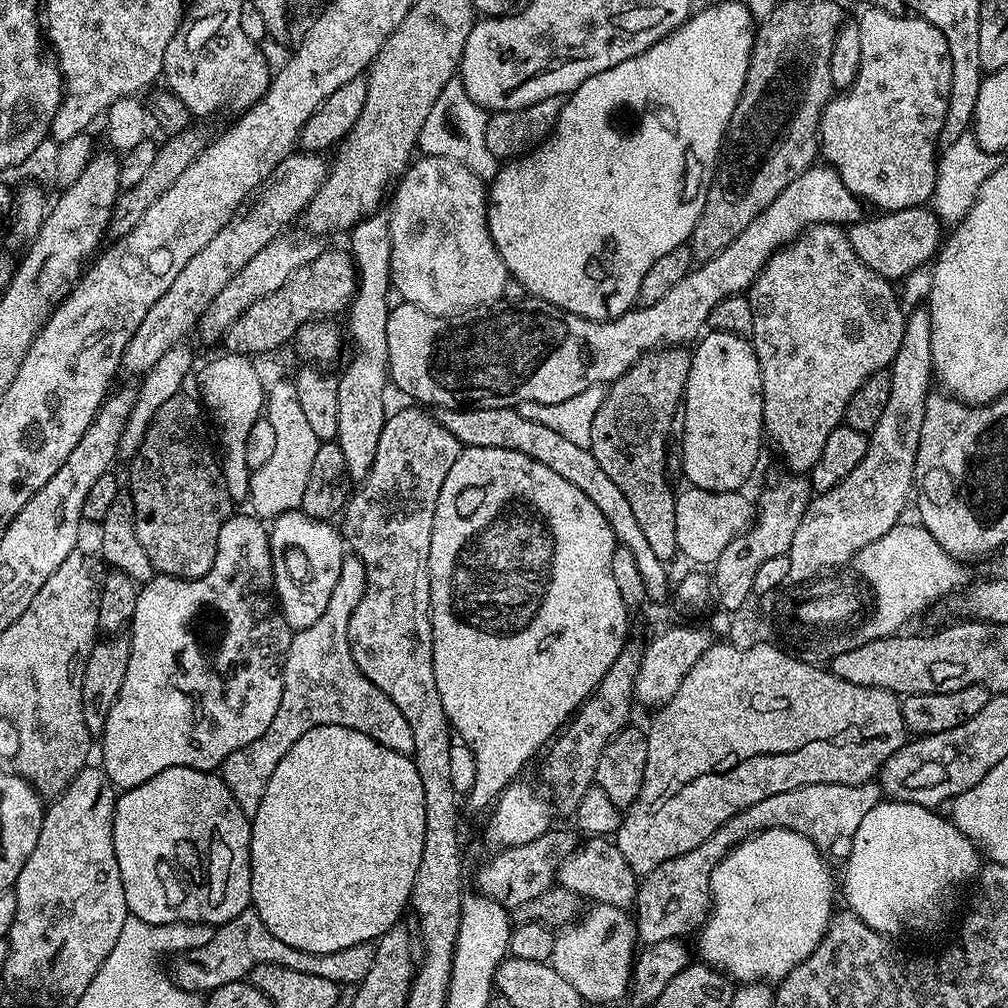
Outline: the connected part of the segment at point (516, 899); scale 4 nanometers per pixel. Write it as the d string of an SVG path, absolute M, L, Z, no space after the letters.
M549 830L544 836L538 837L536 841L527 842L526 845L501 847L495 853L497 856L489 864L482 865L480 873L476 876L479 894L489 896L507 910L522 906L522 902L530 902L530 898L538 898L538 894L557 883L557 872L561 864L577 849L577 833L572 832Z

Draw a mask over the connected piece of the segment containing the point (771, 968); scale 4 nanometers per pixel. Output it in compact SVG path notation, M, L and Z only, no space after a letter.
M768 828L731 848L712 871L712 906L696 940L699 959L741 985L784 980L816 949L833 918L832 899L837 899L838 888L832 885L828 867L816 843L789 828Z

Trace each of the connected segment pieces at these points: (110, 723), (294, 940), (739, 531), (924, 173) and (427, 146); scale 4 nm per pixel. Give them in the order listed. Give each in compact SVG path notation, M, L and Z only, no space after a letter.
M255 515L228 517L218 534L214 566L197 580L153 575L137 591L130 625L130 666L122 678L122 690L106 714L106 726L98 736L99 763L117 789L142 786L154 774L170 766L186 766L211 772L224 759L254 738L266 734L266 726L278 714L284 685L284 655L294 635L280 613L272 587L269 529Z
M314 726L314 730L306 730L306 734L302 734L302 738L298 738L298 742L294 742L294 746L290 746L290 750L286 750L286 758L282 758L282 762L278 762L277 768L274 769L274 774L270 774L270 778L266 782L266 794L262 794L262 798L258 802L258 810L250 817L250 823L252 825L252 837L250 838L251 907L255 908L258 918L262 918L262 922L266 926L266 930L270 930L270 934L274 934L274 938L278 938L278 942L286 942L286 946L294 946L294 950L306 950L310 954L334 954L334 950L346 950L346 946L358 946L379 940L383 932L390 930L398 923L404 908L406 912L409 907L414 878L418 874L418 862L422 862L422 838L426 838L426 798L422 794L422 778L418 778L416 763L412 761L411 756L398 754L394 750L374 742L374 738L370 738L358 730L350 730L346 726Z
M685 487L684 493L676 496L676 509L674 510L674 522L670 525L671 531L676 531L676 544L680 547L680 552L688 560L693 560L693 565L704 566L700 564L715 565L718 554L734 542L734 538L743 536L746 529L751 525L754 519L754 504L747 500L743 491L734 492L711 492L705 488Z
M865 7L863 11L864 13L858 17L860 33L862 34L862 62L858 66L858 74L854 78L852 87L847 89L845 96L848 97L845 100L833 98L824 107L824 113L820 119L819 155L823 159L824 156L828 159L825 160L827 167L835 168L838 175L842 178L846 190L850 190L850 194L859 196L865 205L871 206L873 204L876 207L873 209L879 210L881 213L897 212L907 208L919 208L931 201L934 182L936 181L940 131L946 122L946 110L948 109L948 99L950 98L950 66L952 65L950 50L946 46L946 38L942 34L942 30L938 30L929 20L925 20L919 15L911 14L912 16L904 16L905 14L893 14L886 11L885 8Z
M453 78L442 86L442 94L438 94L434 106L430 106L430 114L426 114L426 122L422 122L419 151L426 156L441 156L462 162L467 168L473 168L481 180L490 182L499 174L502 164L486 144L488 118L489 113L476 105L463 81Z

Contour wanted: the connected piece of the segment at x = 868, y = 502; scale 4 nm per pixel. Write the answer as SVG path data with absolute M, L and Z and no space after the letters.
M918 306L914 311L907 313L902 342L898 346L898 354L892 360L890 371L892 373L890 399L882 410L882 418L878 418L878 426L874 426L874 430L868 436L866 458L862 458L862 462L858 462L858 466L854 466L854 470L850 470L850 474L846 474L842 482L838 482L838 486L813 495L806 514L802 514L802 523L794 533L794 542L790 542L787 555L790 558L789 581L811 582L825 570L839 569L847 564L850 557L858 554L858 550L870 547L874 538L882 538L882 534L886 534L893 526L901 523L903 516L900 515L903 514L907 504L909 507L910 497L914 492L914 473L918 442L922 434L922 418L930 395L928 383L933 383L934 380L932 331L927 307Z

